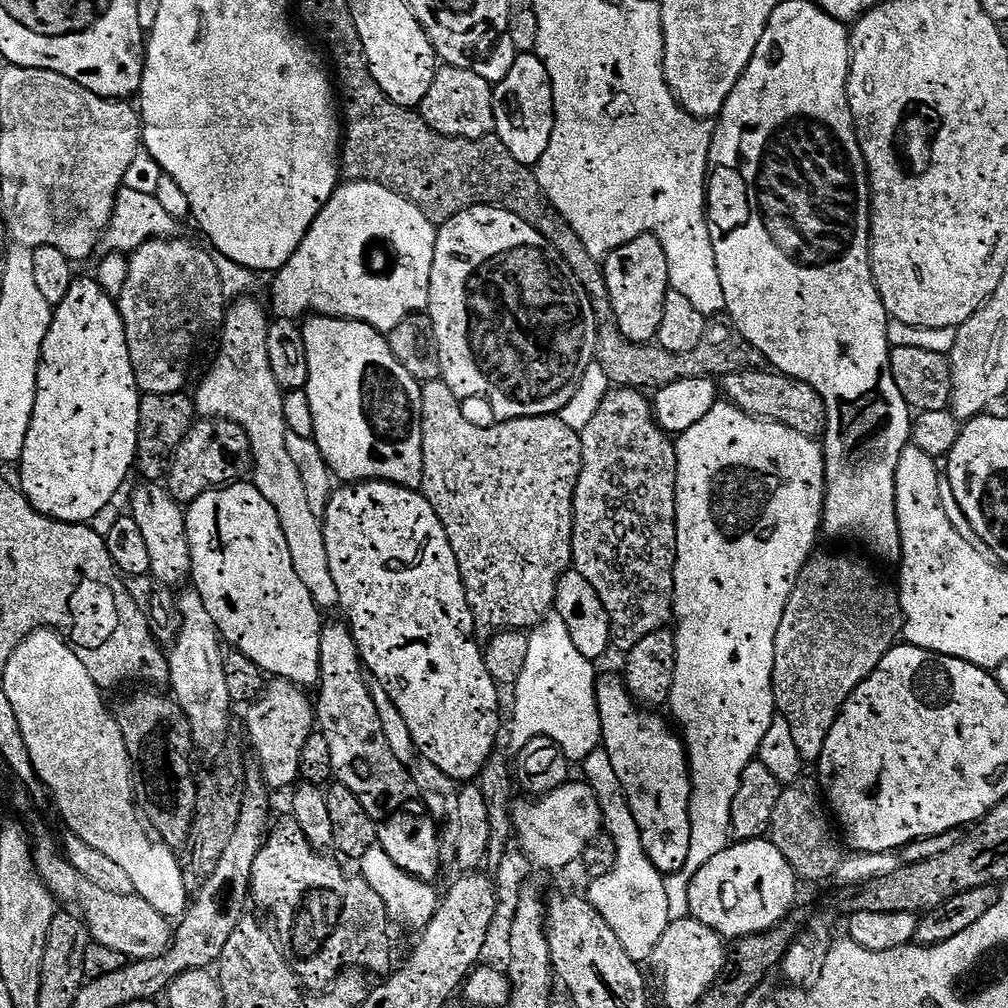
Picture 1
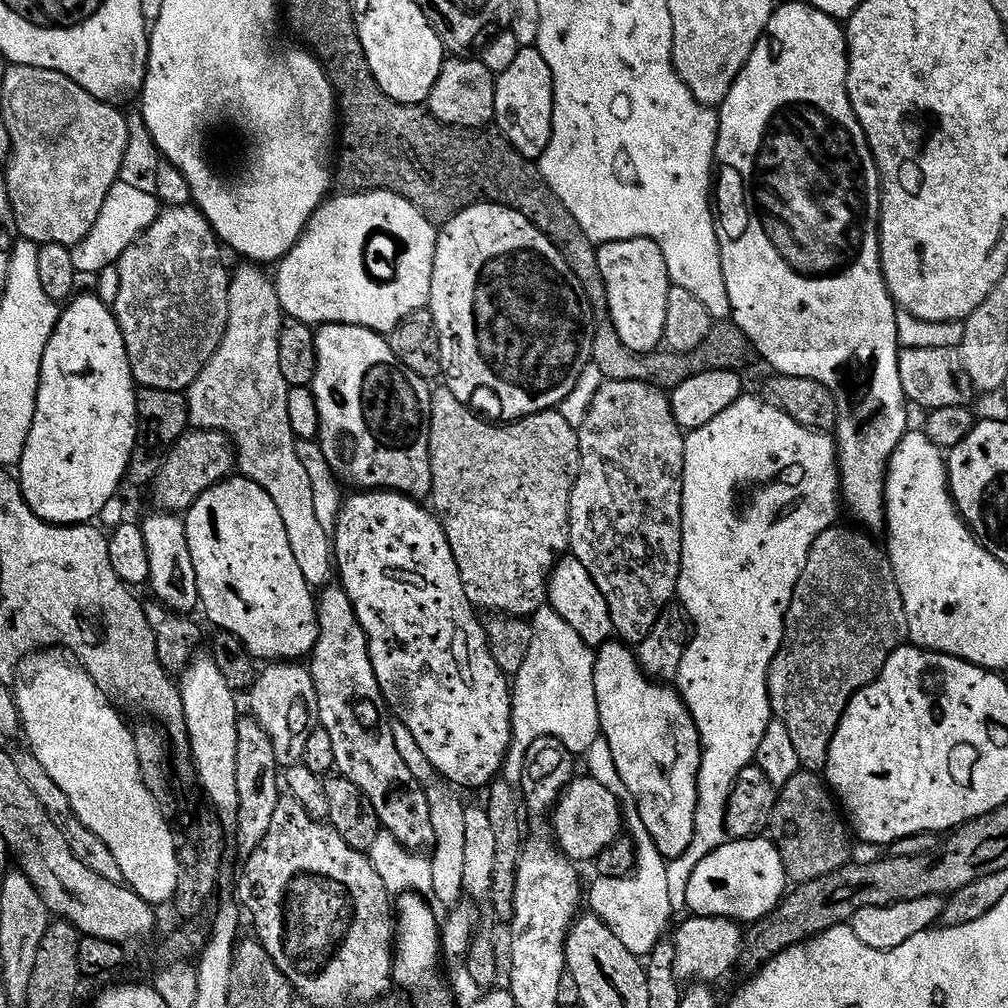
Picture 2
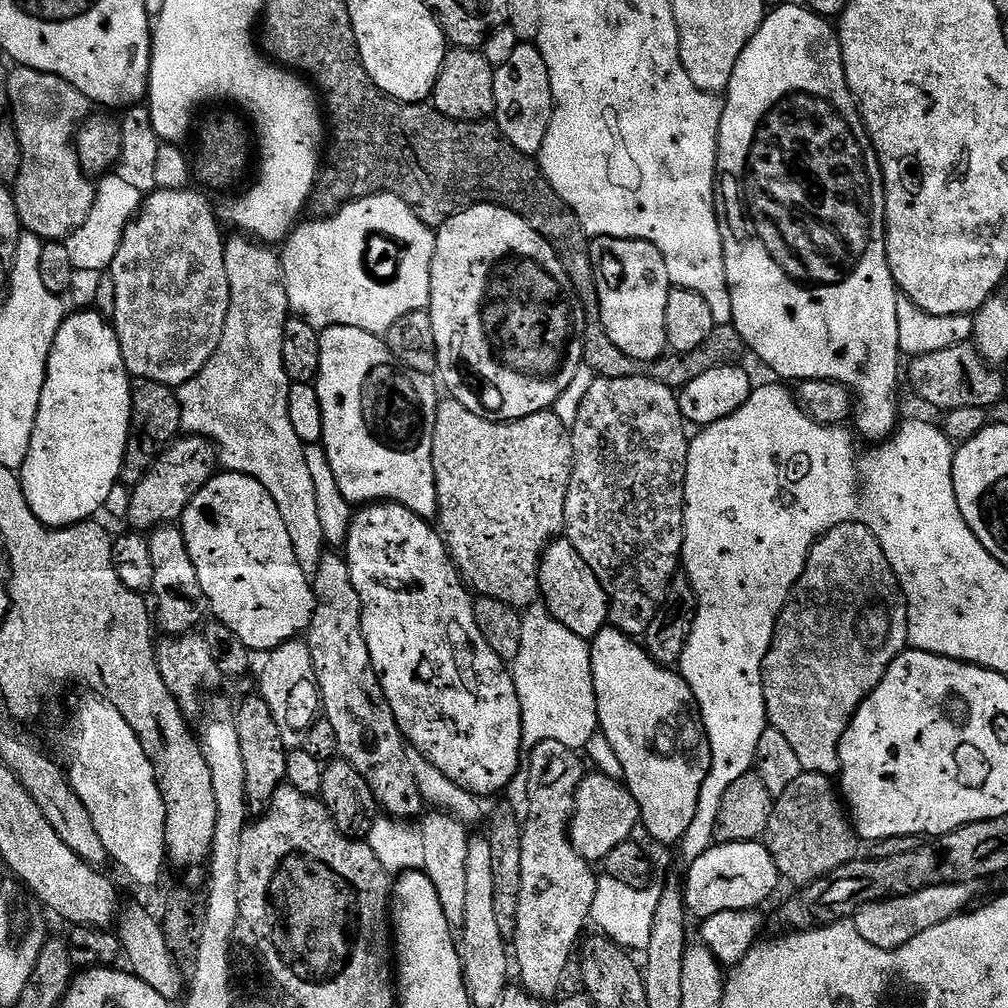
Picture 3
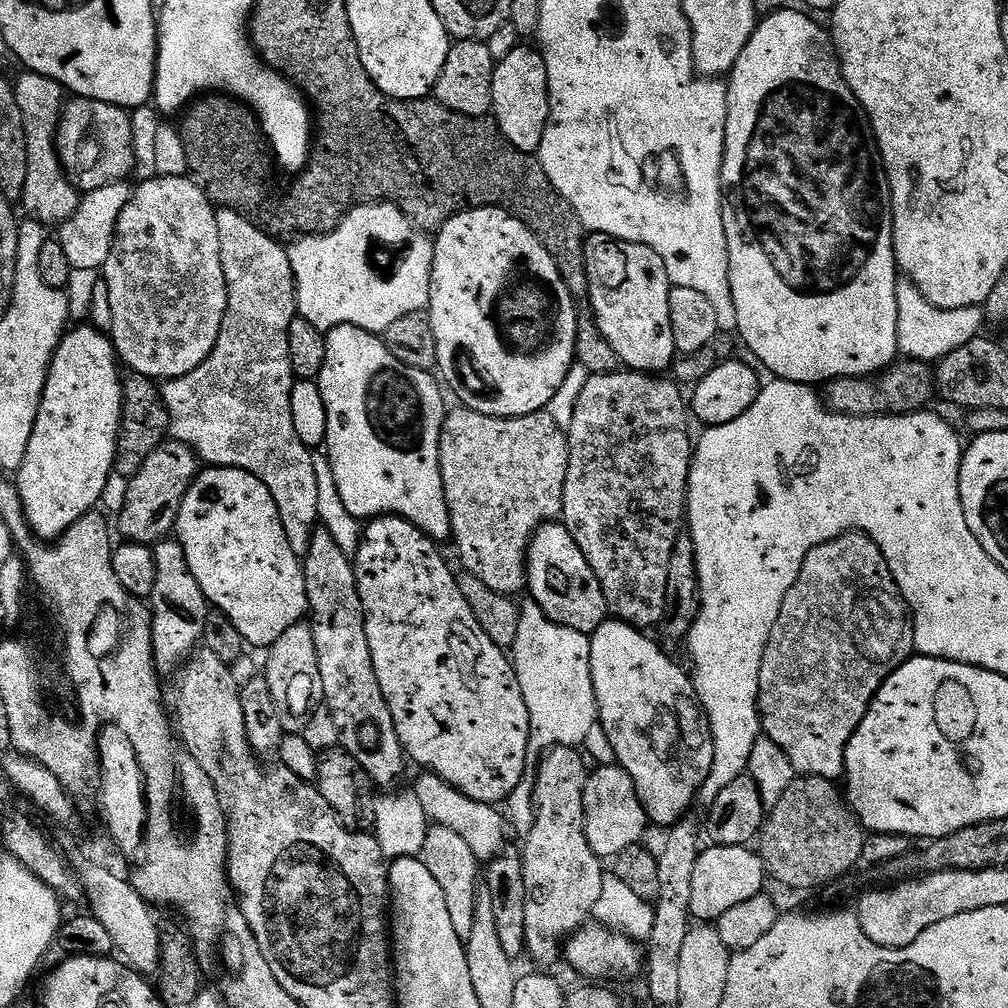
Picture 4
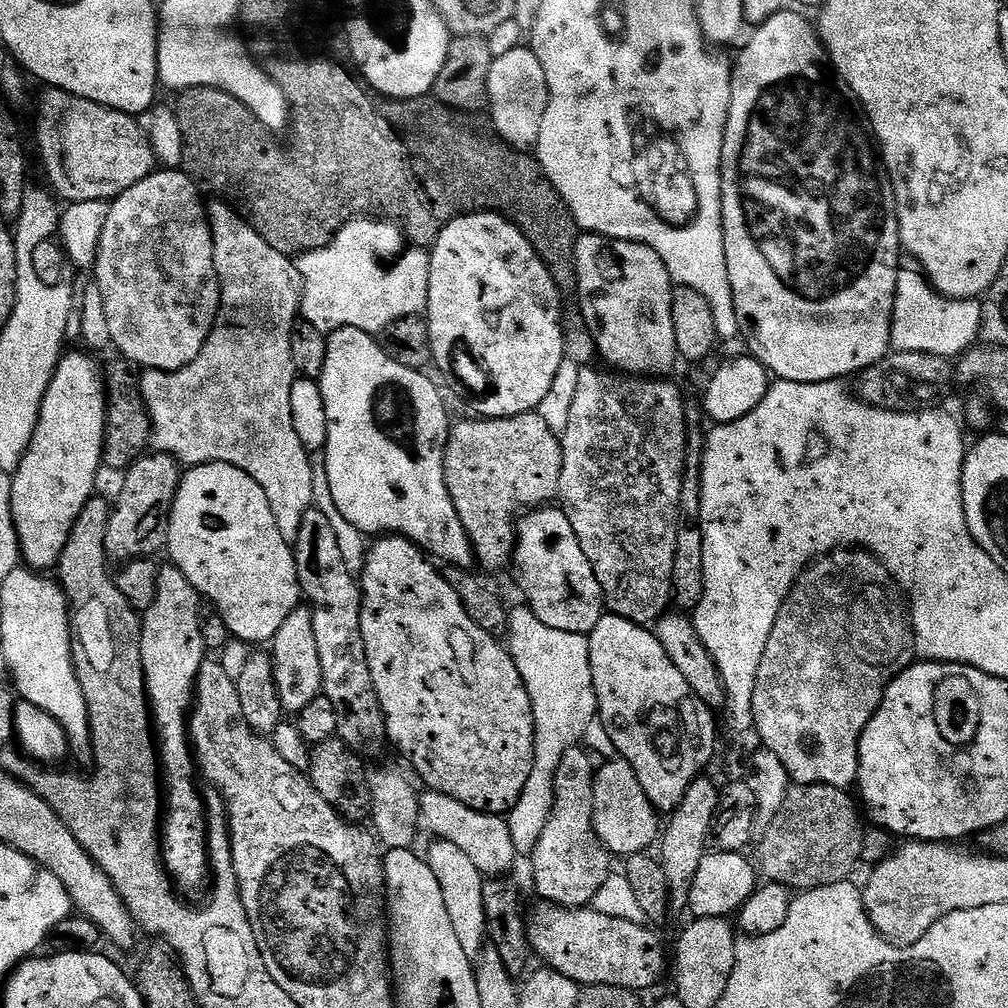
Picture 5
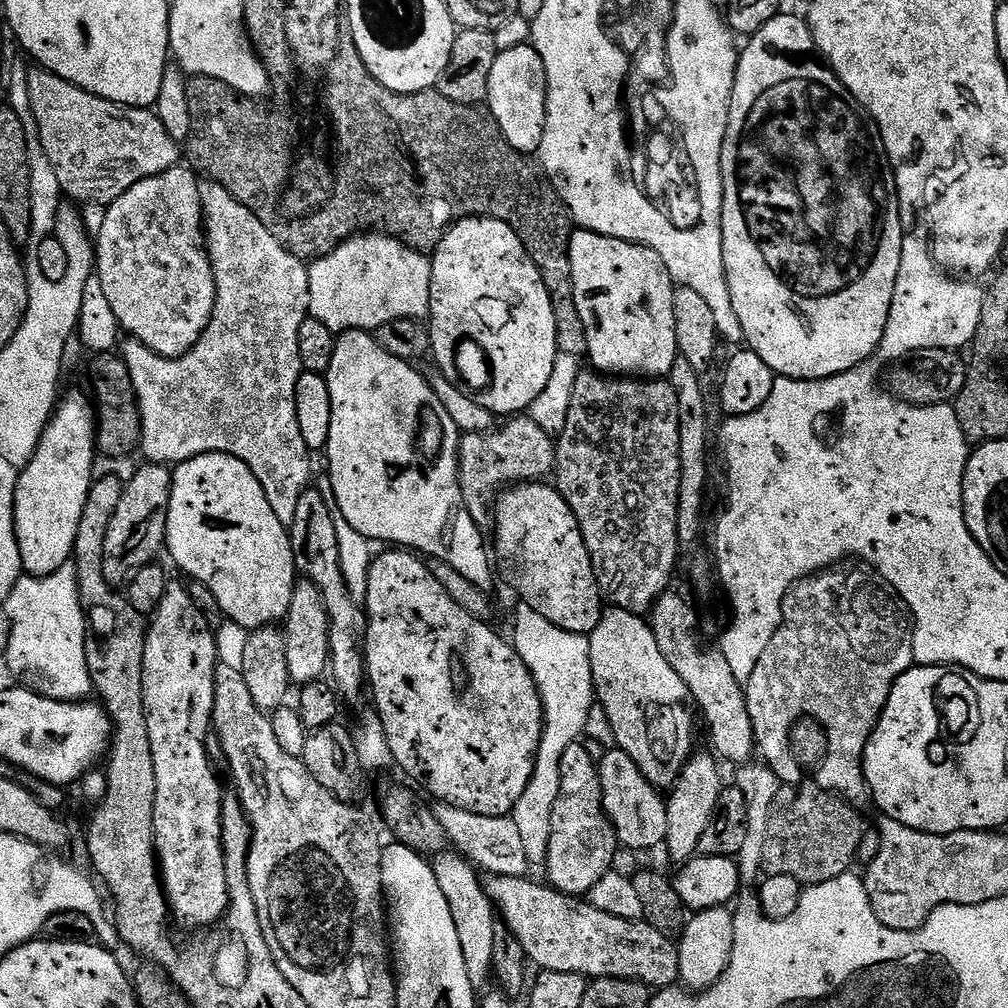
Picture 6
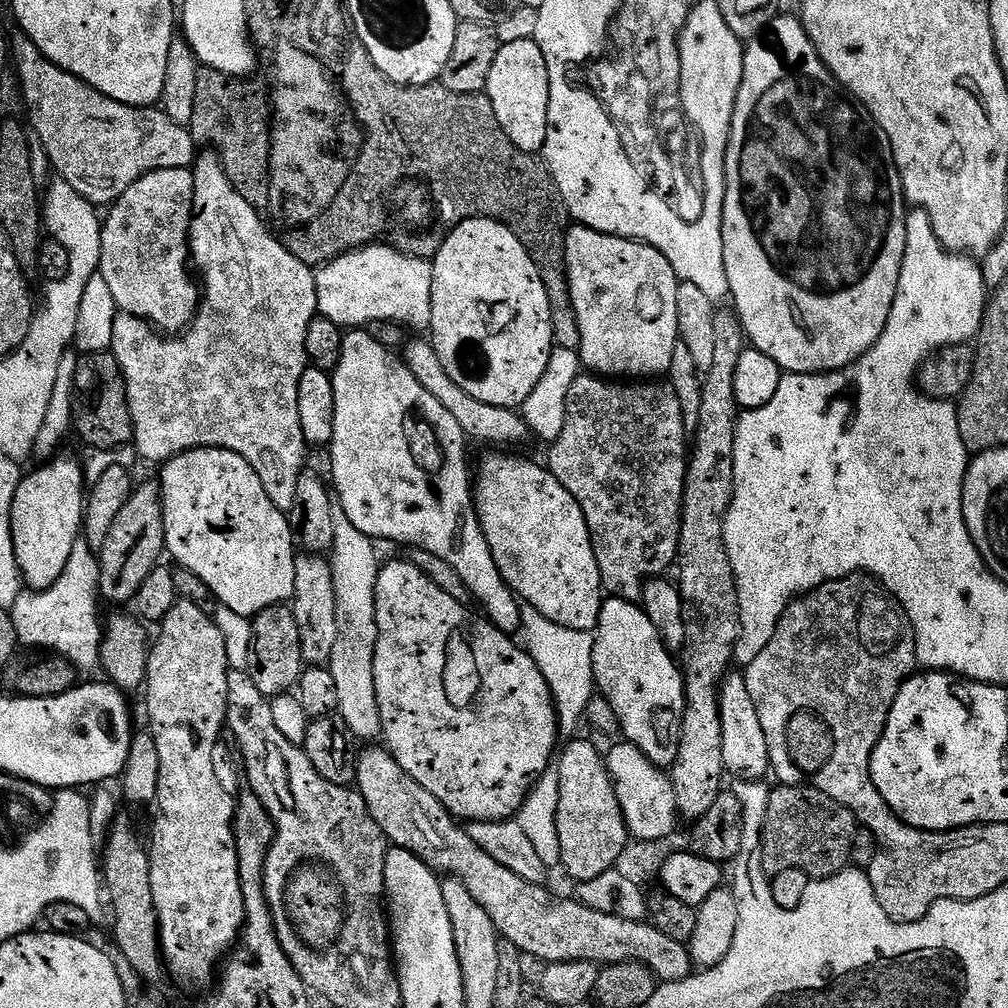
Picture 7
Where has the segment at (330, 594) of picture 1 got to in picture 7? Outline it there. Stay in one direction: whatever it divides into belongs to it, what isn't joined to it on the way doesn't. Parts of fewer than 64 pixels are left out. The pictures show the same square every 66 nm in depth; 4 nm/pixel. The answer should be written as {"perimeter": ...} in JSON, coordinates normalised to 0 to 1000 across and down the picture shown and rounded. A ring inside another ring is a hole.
{"perimeter":[[[199,150],[194,156],[194,162],[189,166],[192,177],[192,204],[190,205],[190,231],[187,233],[187,240],[188,258],[196,271],[197,281],[200,283],[198,307],[194,309],[194,314],[191,315],[190,320],[182,329],[170,335],[160,335],[155,326],[150,321],[146,321],[144,317],[122,312],[116,313],[109,348],[113,355],[117,355],[117,363],[123,372],[131,416],[131,440],[141,455],[159,462],[193,444],[223,444],[244,454],[244,458],[252,462],[252,470],[260,474],[260,482],[264,482],[264,490],[268,490],[268,498],[272,498],[276,506],[285,510],[292,502],[292,489],[296,483],[296,474],[304,467],[304,460],[302,460],[304,439],[301,435],[300,419],[297,418],[296,383],[301,369],[308,364],[304,351],[304,323],[308,323],[310,316],[315,313],[313,270],[307,263],[292,256],[288,248],[279,244],[277,238],[270,233],[266,223],[254,211],[254,206],[248,204],[248,200],[244,200],[240,192],[236,192],[236,188],[224,173],[222,162],[219,161],[217,154],[213,150],[205,150]]]}

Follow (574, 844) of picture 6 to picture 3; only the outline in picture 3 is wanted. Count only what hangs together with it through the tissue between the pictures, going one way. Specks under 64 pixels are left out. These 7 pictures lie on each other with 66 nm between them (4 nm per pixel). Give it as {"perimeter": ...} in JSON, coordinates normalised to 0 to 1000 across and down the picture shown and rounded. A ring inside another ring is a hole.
{"perimeter":[[[549,734],[532,739],[525,750],[528,751],[522,754],[524,805],[518,813],[518,883],[514,887],[510,956],[516,959],[515,975],[520,983],[544,994],[553,987],[552,979],[567,952],[567,943],[571,936],[572,940],[576,936],[579,916],[586,914],[593,869],[587,866],[588,858],[569,843],[563,827],[571,785],[581,769],[580,755],[571,751],[572,743]]]}

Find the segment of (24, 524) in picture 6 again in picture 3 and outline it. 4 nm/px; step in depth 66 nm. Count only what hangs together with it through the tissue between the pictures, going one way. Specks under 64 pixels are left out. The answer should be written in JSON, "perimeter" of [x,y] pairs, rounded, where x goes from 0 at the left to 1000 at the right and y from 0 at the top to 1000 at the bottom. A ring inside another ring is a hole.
{"perimeter":[[[95,308],[75,310],[72,313],[71,311],[64,313],[63,322],[58,327],[58,331],[54,335],[54,343],[50,347],[50,355],[46,363],[44,386],[42,387],[42,395],[38,399],[38,411],[34,419],[34,431],[30,435],[30,450],[26,450],[26,458],[18,465],[20,481],[30,506],[39,516],[47,520],[49,525],[65,524],[68,520],[90,517],[94,513],[91,511],[110,494],[115,480],[118,481],[120,479],[119,467],[123,461],[123,451],[127,445],[127,432],[131,430],[132,380],[132,374],[127,372],[127,364],[121,355],[121,347],[115,334],[114,324]]]}

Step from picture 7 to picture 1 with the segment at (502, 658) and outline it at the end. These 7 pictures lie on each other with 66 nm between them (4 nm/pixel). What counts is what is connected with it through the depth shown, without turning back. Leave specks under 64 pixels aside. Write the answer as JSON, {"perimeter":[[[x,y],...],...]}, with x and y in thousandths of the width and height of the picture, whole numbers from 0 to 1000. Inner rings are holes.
{"perimeter":[[[363,476],[345,478],[334,483],[329,489],[327,498],[320,510],[321,533],[323,534],[323,554],[327,554],[327,573],[331,573],[331,581],[335,581],[336,602],[341,603],[343,618],[349,624],[357,642],[357,654],[368,674],[379,680],[391,696],[403,716],[404,723],[410,730],[414,747],[420,753],[435,760],[440,768],[453,776],[468,776],[475,771],[484,753],[493,745],[492,733],[496,730],[496,687],[492,674],[482,663],[480,643],[472,636],[474,620],[468,611],[468,602],[464,600],[462,585],[458,577],[458,569],[454,562],[454,554],[446,542],[446,534],[427,498],[420,487],[412,484],[400,484],[398,480],[387,480],[384,476]]]}

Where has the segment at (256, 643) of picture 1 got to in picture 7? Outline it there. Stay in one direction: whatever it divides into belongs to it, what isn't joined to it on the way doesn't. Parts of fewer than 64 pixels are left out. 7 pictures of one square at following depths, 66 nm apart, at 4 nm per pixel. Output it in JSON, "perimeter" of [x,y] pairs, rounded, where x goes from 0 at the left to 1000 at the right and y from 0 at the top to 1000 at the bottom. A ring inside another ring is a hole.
{"perimeter":[[[193,444],[166,457],[158,468],[159,490],[163,494],[163,543],[166,551],[168,553],[171,551],[176,556],[174,559],[178,563],[196,569],[196,573],[200,573],[200,577],[204,577],[204,581],[208,581],[208,585],[214,590],[217,598],[221,602],[232,605],[232,609],[240,609],[249,613],[274,599],[285,600],[292,589],[292,562],[296,545],[290,534],[285,511],[280,506],[276,506],[276,502],[272,502],[272,498],[268,498],[268,490],[264,490],[264,482],[260,482],[260,474],[256,474],[256,470],[252,470],[252,462],[248,462],[248,458],[244,458],[244,454],[223,444]]]}

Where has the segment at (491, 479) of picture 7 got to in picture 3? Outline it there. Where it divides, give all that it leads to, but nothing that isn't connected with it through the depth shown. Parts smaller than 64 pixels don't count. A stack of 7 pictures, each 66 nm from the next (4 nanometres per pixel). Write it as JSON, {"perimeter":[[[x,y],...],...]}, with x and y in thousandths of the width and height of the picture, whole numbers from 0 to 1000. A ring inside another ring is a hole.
{"perimeter":[[[563,534],[549,536],[536,553],[536,590],[544,608],[579,635],[585,637],[604,618],[601,585]]]}

